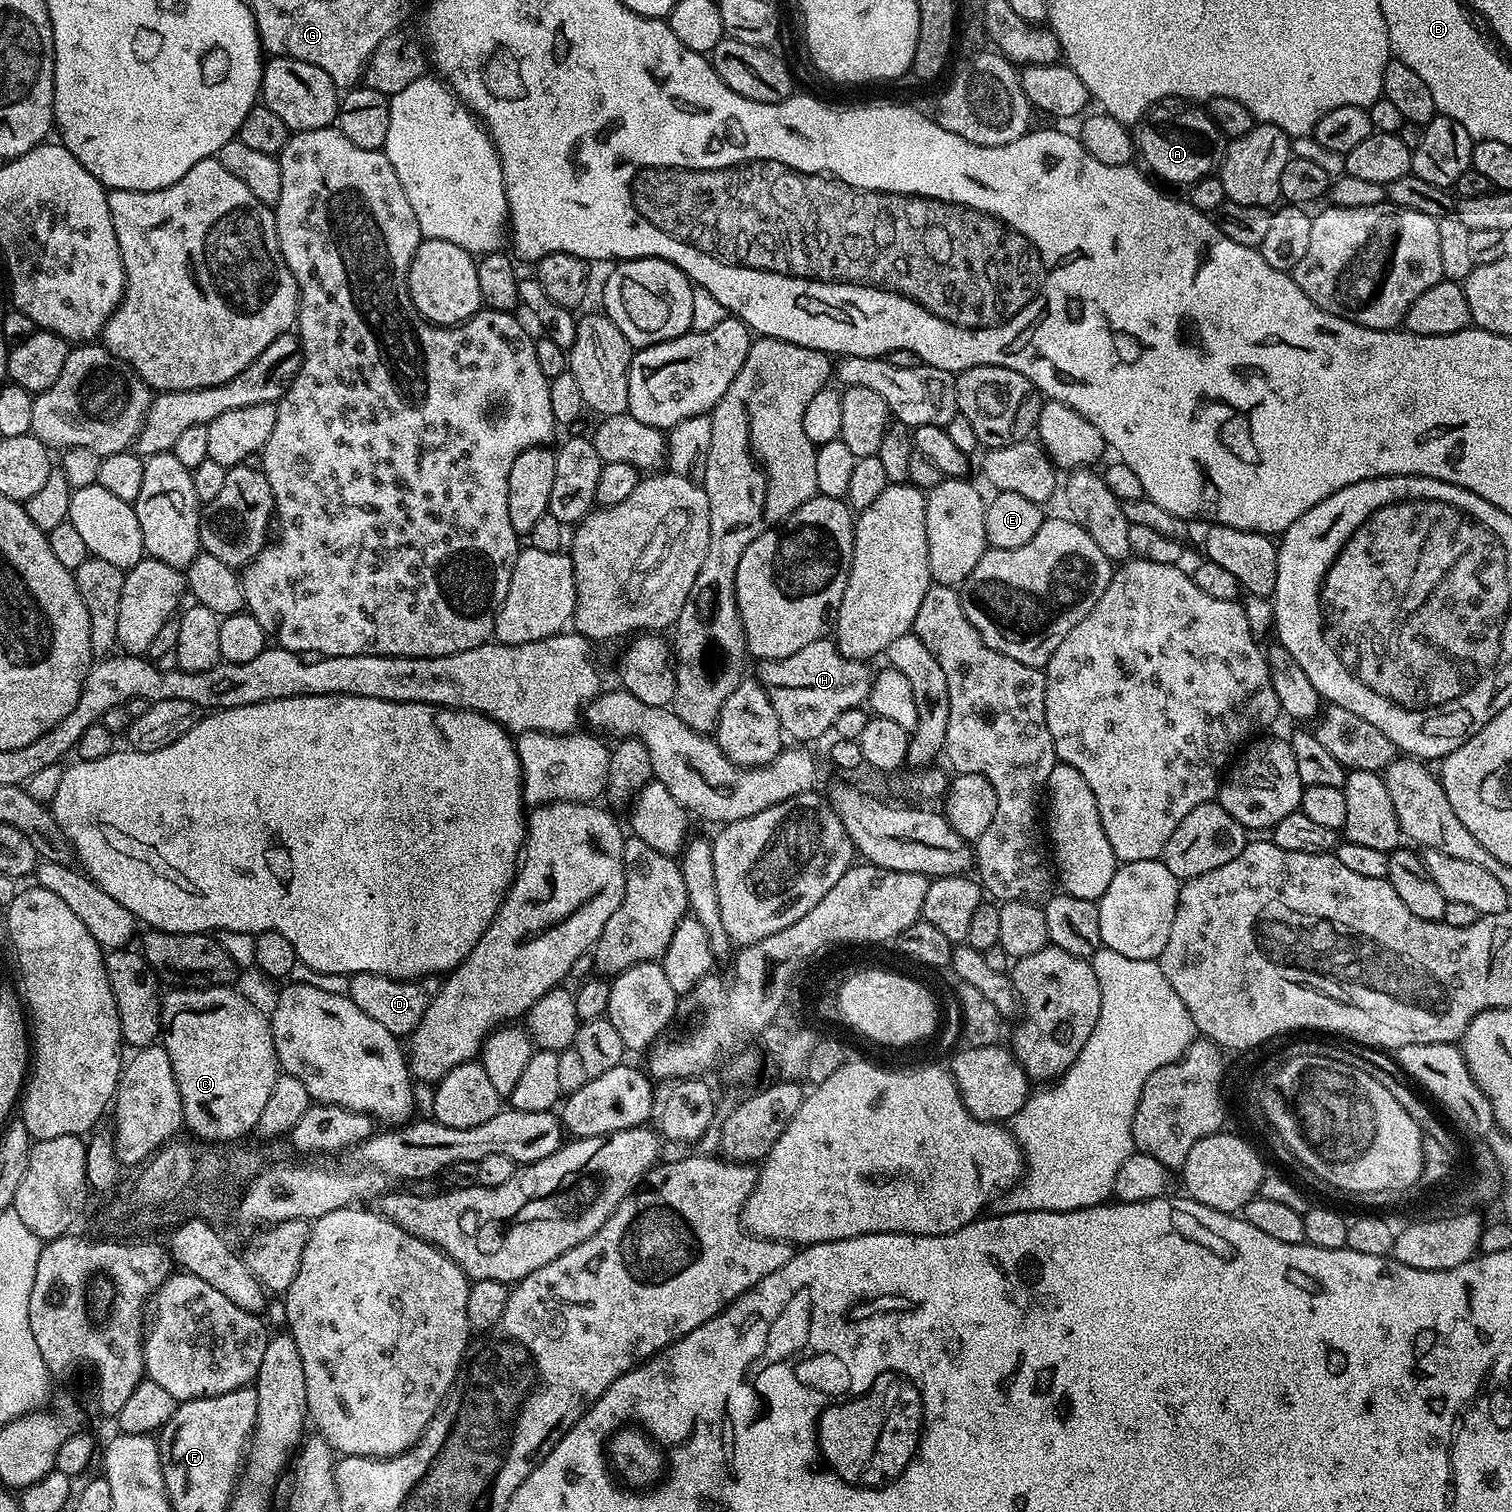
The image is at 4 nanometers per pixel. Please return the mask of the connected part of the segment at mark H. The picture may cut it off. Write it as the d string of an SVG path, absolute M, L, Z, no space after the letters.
M828 638L802 646L802 650L790 654L790 658L765 660L759 667L759 682L767 690L778 714L783 735L793 736L796 742L816 740L827 732L831 733L842 710L859 708L867 701L874 675L865 661L842 655Z

